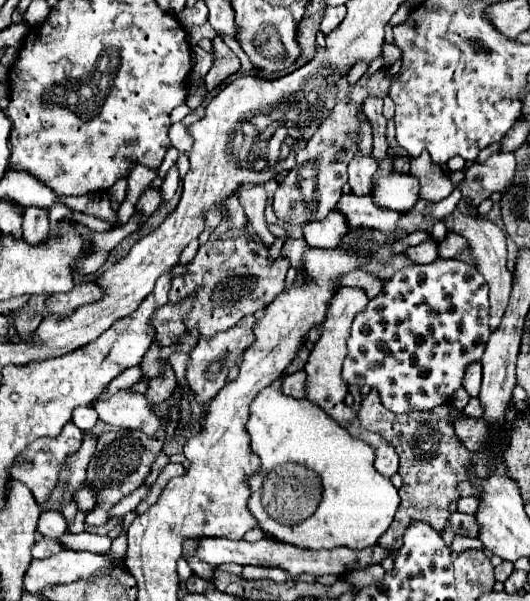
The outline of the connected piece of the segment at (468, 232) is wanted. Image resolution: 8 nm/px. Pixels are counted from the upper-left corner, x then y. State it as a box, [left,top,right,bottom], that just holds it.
[445,211,511,329]

